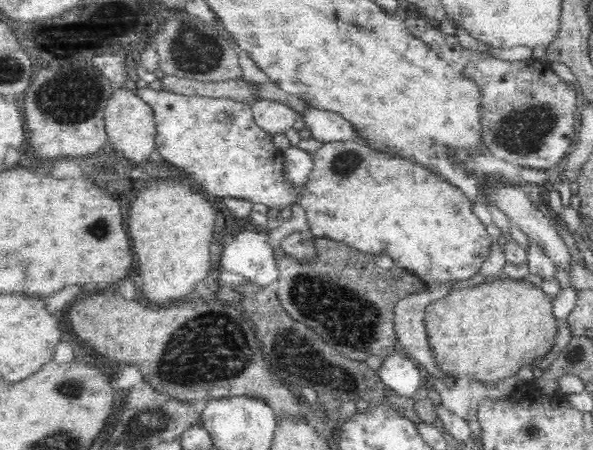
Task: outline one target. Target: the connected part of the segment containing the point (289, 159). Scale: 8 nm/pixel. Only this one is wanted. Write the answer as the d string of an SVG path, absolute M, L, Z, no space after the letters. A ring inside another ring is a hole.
M291 145L282 151L282 157L283 181L295 189L304 187L314 167L312 154Z

